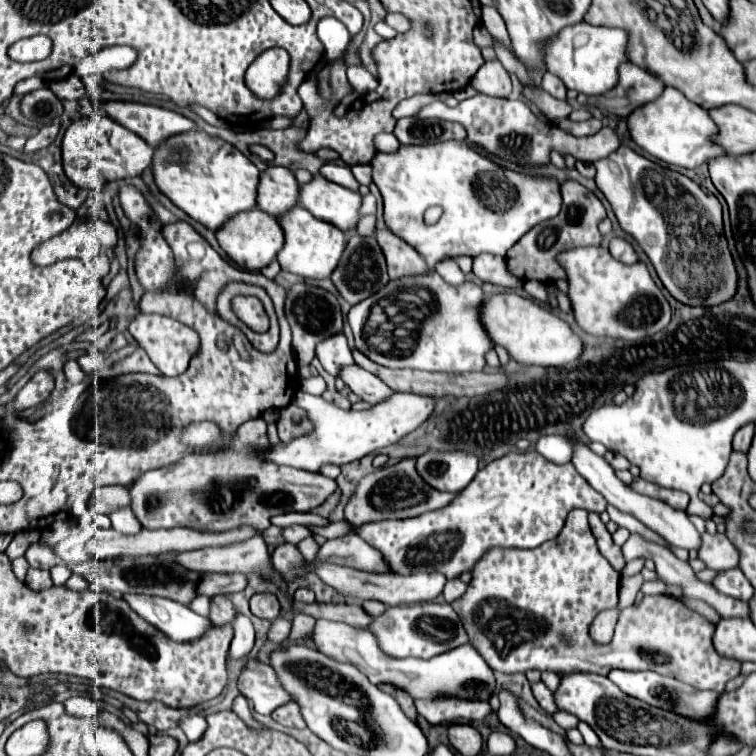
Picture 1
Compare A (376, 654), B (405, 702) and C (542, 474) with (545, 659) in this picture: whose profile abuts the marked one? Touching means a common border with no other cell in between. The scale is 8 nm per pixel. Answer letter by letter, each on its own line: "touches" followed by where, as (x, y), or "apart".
A: touches (481, 655)
B: apart
C: touches (535, 547)

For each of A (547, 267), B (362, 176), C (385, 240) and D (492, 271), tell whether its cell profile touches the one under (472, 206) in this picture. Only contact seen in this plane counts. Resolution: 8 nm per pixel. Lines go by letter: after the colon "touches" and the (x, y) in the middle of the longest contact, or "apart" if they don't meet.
A: touches (541, 221)
B: touches (372, 172)
C: touches (410, 245)
D: touches (489, 253)

